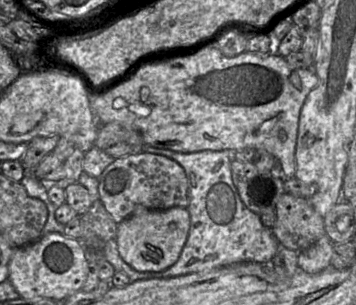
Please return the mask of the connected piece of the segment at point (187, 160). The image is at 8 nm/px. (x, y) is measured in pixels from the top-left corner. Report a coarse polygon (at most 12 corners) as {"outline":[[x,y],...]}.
{"outline":[[236,151],[180,153],[190,229],[178,260],[139,272],[116,239],[103,255],[132,282],[271,263],[279,242],[241,200]]}

